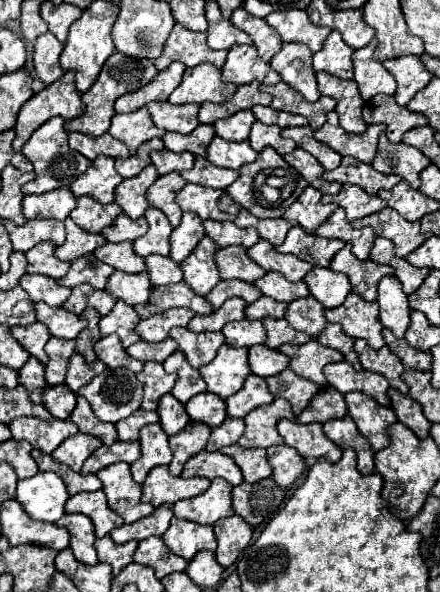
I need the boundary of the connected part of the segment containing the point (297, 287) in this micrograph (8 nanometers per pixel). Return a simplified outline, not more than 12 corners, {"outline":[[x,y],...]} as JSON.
{"outline":[[267,272],[255,286],[279,302],[309,296],[305,282]]}

